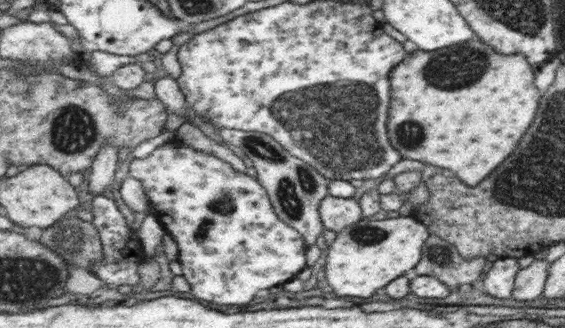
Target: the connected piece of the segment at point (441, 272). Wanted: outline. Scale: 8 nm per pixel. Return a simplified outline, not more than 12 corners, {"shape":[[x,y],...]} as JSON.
{"shape":[[430,234],[421,264],[451,290],[481,279],[483,257],[465,260],[456,245]]}

